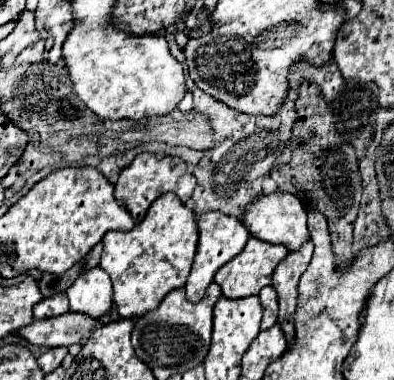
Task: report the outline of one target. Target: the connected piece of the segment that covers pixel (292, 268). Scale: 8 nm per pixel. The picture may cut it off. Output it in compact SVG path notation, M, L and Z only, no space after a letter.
M307 240L299 250L293 250L287 254L283 262L279 262L275 274L273 274L273 288L279 296L279 324L287 336L289 346L295 340L295 326L293 326L293 310L297 304L297 282L305 268L311 262L313 254L313 242Z

